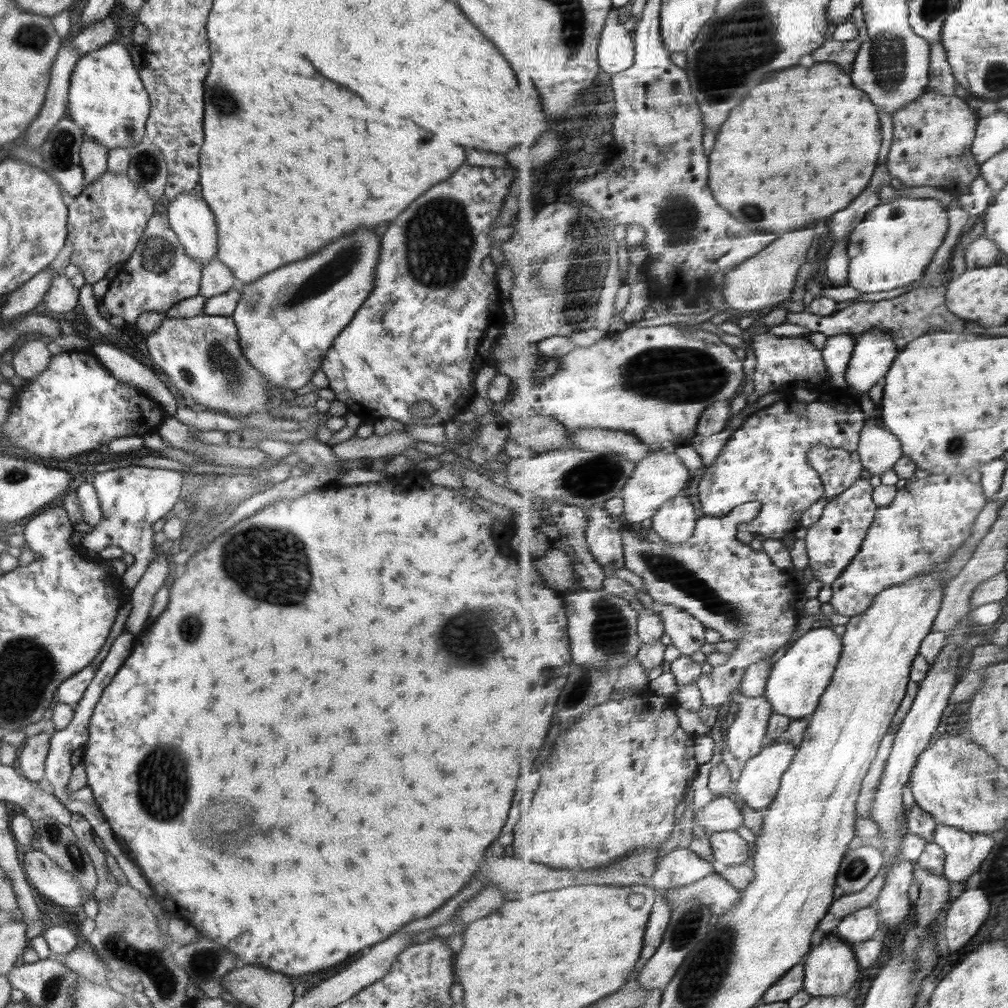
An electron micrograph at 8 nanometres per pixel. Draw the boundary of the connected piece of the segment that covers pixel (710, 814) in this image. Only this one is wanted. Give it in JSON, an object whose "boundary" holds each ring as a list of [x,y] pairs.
{"boundary":[[[716,796],[704,810],[697,813],[693,824],[700,824],[708,834],[738,830],[746,824],[746,816],[740,811],[740,806],[729,796]]]}

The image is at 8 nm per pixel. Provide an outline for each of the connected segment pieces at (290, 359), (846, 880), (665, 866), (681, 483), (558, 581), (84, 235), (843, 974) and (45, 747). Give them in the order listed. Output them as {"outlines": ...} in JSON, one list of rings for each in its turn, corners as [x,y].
{"outlines":[[[[356,228],[354,232],[332,240],[332,244],[306,260],[286,264],[250,284],[239,284],[241,297],[231,314],[238,331],[238,342],[243,355],[265,376],[271,388],[296,390],[311,381],[334,339],[350,324],[354,313],[372,292],[380,251],[380,238],[374,230]]],[[[872,845],[849,851],[841,866],[838,886],[845,894],[862,892],[881,874],[886,862],[883,849]]],[[[688,846],[678,847],[659,859],[651,885],[658,890],[684,888],[714,874],[714,864]]],[[[653,450],[644,460],[638,463],[633,478],[630,479],[630,483],[626,484],[626,489],[624,489],[622,495],[626,500],[624,520],[628,524],[648,525],[666,503],[674,501],[678,495],[683,493],[691,481],[692,472],[678,454]]],[[[552,548],[542,560],[538,560],[538,568],[542,568],[542,574],[546,574],[546,580],[550,580],[554,588],[565,593],[570,588],[579,589],[578,580],[574,579],[574,561],[564,550]]],[[[107,170],[101,177],[90,184],[86,184],[84,190],[74,196],[74,201],[67,206],[68,222],[67,237],[72,242],[73,251],[70,262],[75,264],[82,272],[87,283],[96,284],[106,277],[106,274],[115,264],[124,263],[134,252],[147,222],[154,215],[155,200],[141,187],[136,186],[126,175],[114,174]]],[[[834,935],[825,937],[804,960],[804,966],[806,966],[804,991],[813,997],[840,997],[850,994],[860,974],[860,964],[858,964],[856,953],[853,945],[846,940]]],[[[38,733],[25,739],[21,745],[18,758],[19,769],[31,781],[44,782],[45,760],[48,755],[51,735]]]]}

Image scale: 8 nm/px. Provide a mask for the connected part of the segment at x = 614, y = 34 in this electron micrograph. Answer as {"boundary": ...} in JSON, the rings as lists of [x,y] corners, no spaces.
{"boundary":[[[614,8],[601,39],[601,68],[612,76],[624,73],[636,63],[636,41],[634,31],[624,28],[622,11]]]}

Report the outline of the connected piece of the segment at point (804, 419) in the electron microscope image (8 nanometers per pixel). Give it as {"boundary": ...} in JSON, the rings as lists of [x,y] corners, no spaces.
{"boundary":[[[836,399],[834,402],[781,400],[765,407],[746,418],[743,425],[735,431],[728,441],[721,457],[707,467],[699,485],[699,498],[702,512],[706,516],[724,519],[736,508],[746,503],[762,503],[762,511],[756,521],[741,524],[740,531],[765,535],[768,539],[783,539],[802,526],[802,517],[808,508],[825,497],[826,488],[821,472],[809,460],[809,452],[824,444],[834,448],[844,448],[850,452],[861,446],[861,434],[869,419],[859,402]]]}

